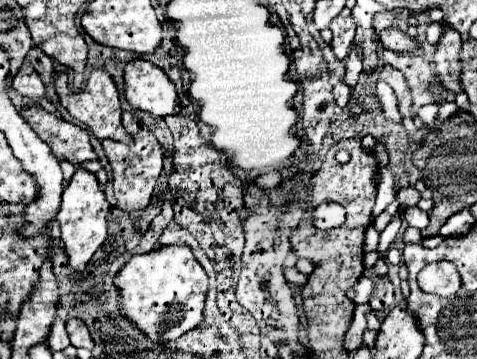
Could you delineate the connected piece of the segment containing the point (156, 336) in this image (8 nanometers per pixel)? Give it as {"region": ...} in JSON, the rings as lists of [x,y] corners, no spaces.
{"region":[[[169,245],[143,255],[133,255],[119,271],[115,285],[121,291],[121,313],[139,325],[153,343],[177,339],[203,321],[209,287],[207,273],[187,245]]]}

